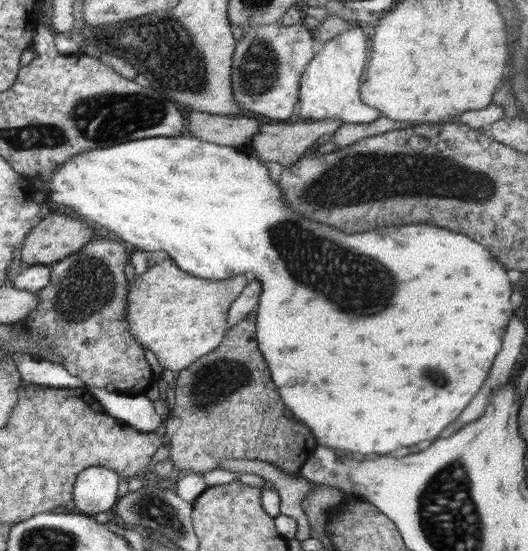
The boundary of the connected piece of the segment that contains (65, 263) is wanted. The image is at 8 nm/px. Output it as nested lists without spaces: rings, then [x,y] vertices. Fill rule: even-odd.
[[[98,229],[97,232],[99,233],[92,237],[88,245],[74,251],[74,254],[68,255],[60,262],[54,263],[51,268],[50,283],[36,292],[38,306],[30,310],[30,315],[22,320],[24,329],[34,333],[40,345],[50,343],[51,358],[61,362],[70,375],[84,381],[86,390],[90,390],[90,387],[98,387],[98,389],[120,391],[126,395],[146,394],[156,380],[150,365],[146,363],[142,347],[138,345],[138,339],[130,334],[129,322],[126,319],[128,279],[124,267],[129,262],[126,247],[113,235]]]

